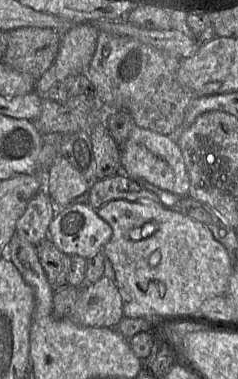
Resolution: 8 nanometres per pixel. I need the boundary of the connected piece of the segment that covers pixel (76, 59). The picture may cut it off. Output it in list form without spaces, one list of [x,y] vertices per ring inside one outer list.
[[[81,23],[62,35],[51,67],[36,81],[35,92],[43,96],[53,85],[68,76],[85,73],[97,47],[99,31],[95,24]]]

